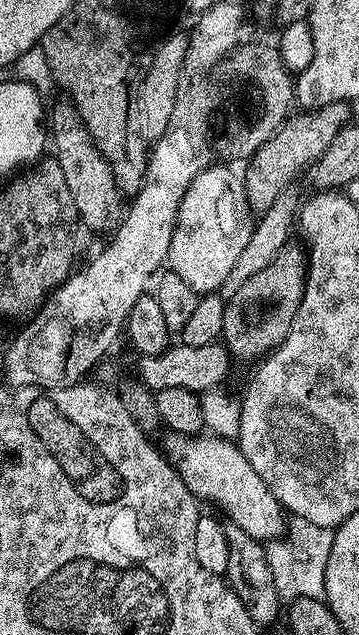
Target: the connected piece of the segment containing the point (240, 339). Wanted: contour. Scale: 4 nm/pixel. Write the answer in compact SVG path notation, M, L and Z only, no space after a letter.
M295 246L282 249L270 266L258 270L254 278L242 282L236 293L227 297L224 305L224 335L222 343L229 357L236 360L259 361L281 344L294 322L294 314L302 302L306 256Z

